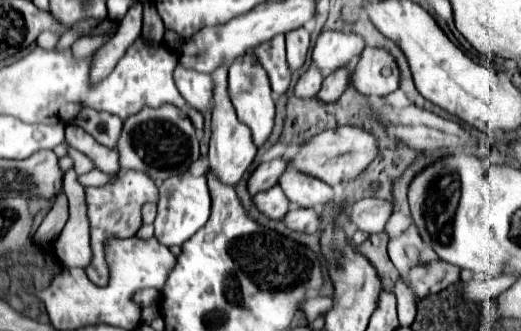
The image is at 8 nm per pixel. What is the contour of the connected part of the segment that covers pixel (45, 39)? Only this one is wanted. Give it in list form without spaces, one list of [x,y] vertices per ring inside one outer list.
[[[45,31],[45,33],[41,33],[41,35],[37,37],[37,45],[39,45],[39,47],[55,47],[59,39],[61,39],[61,35],[59,35],[59,33]]]

